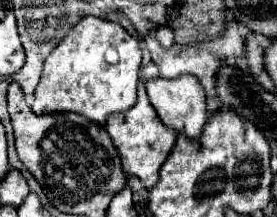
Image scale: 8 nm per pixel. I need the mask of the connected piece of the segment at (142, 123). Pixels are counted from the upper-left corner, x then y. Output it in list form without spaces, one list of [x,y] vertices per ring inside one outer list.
[[[154,63],[143,66],[140,70],[140,82],[138,82],[138,102],[134,108],[130,108],[130,112],[126,114],[112,114],[106,120],[106,130],[120,154],[122,160],[122,168],[126,174],[136,176],[146,188],[152,188],[158,182],[158,170],[164,164],[166,156],[170,154],[170,150],[176,144],[176,134],[172,134],[172,130],[168,126],[162,126],[162,120],[158,118],[154,106],[148,100],[146,94],[146,80],[152,80],[158,76],[158,68]]]

